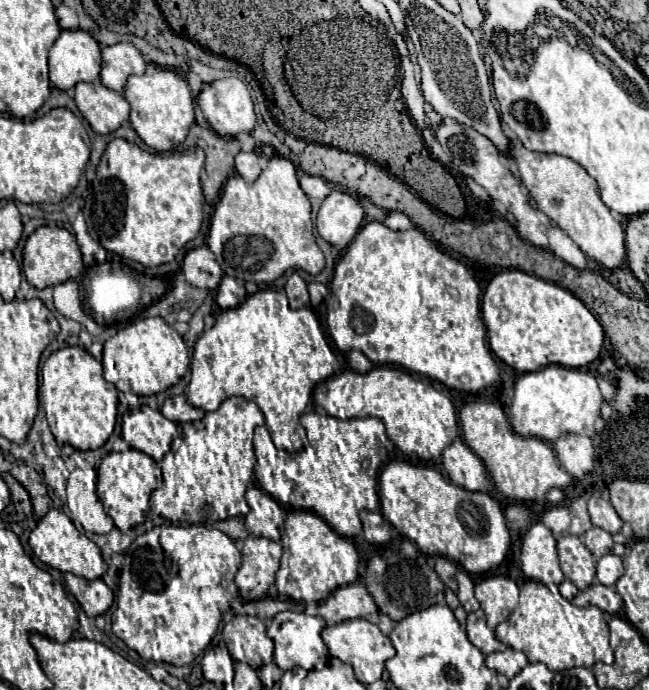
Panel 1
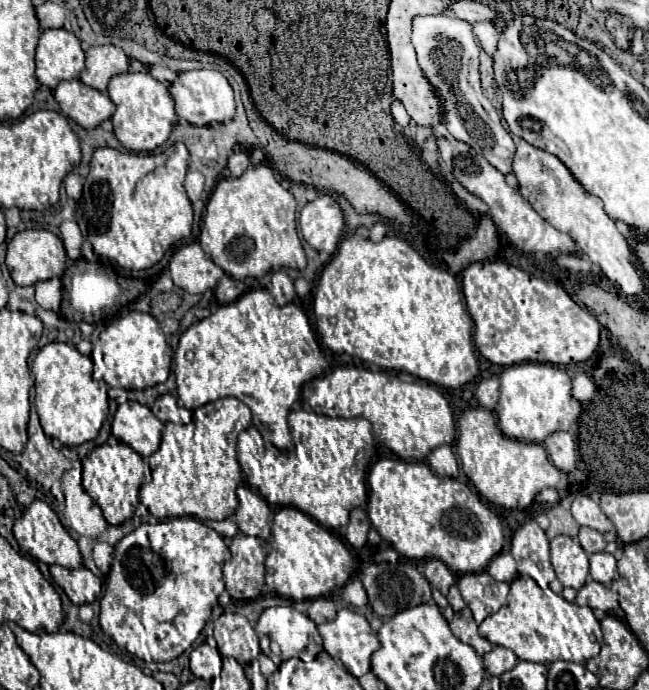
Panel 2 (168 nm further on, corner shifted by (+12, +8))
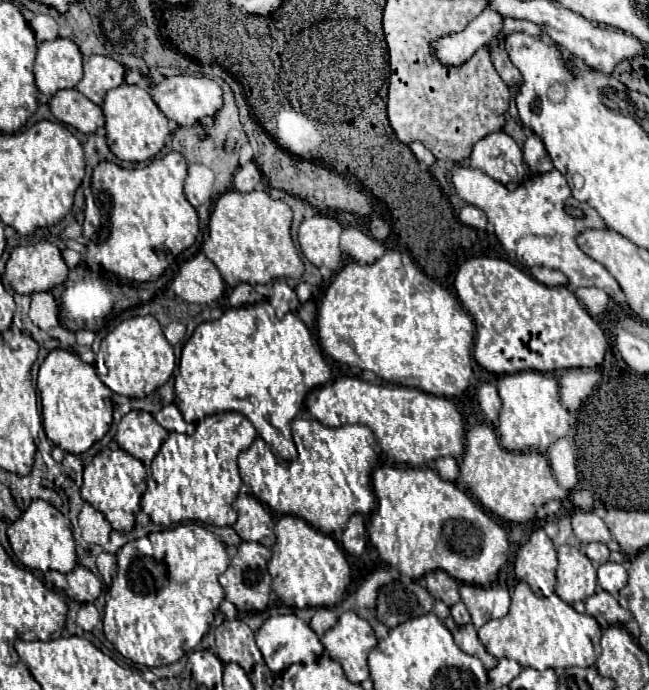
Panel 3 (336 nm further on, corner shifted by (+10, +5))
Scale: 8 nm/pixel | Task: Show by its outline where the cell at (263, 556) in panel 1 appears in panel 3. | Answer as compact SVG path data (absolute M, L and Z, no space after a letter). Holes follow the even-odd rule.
M242 542L230 566L220 576L226 600L230 600L240 612L260 612L268 606L268 594L270 594L270 574L266 568L268 560L270 560L270 550L266 546L258 542Z

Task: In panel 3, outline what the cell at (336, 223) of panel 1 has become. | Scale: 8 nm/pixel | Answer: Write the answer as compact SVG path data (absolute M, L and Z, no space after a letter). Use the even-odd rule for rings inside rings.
M314 214L304 220L298 228L298 244L302 254L314 266L326 266L332 272L340 268L342 252L340 252L340 224L324 214Z

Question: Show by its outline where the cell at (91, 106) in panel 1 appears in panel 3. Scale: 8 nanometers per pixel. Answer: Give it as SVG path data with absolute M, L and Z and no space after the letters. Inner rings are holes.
M60 90L50 100L50 110L56 120L74 126L78 132L90 134L104 126L102 108L90 102L78 90Z

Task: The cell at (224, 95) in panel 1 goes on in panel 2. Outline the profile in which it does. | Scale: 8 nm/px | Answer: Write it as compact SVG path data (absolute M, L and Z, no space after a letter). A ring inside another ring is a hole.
M196 69L196 71L180 73L178 79L172 83L170 93L176 103L178 117L184 117L192 125L210 125L210 123L224 123L234 119L236 113L234 91L228 79L216 69Z

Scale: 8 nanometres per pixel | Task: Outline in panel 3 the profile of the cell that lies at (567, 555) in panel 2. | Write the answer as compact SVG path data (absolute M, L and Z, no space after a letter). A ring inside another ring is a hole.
M572 546L558 548L556 594L568 602L584 602L596 592L596 568L582 550Z

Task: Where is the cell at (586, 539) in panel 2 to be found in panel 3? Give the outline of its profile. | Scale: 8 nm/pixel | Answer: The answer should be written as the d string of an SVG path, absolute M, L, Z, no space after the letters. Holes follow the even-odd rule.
M592 542L588 546L584 546L584 554L592 560L594 566L600 566L600 564L606 564L608 562L608 556L610 556L610 550L606 544L600 544L600 542Z

